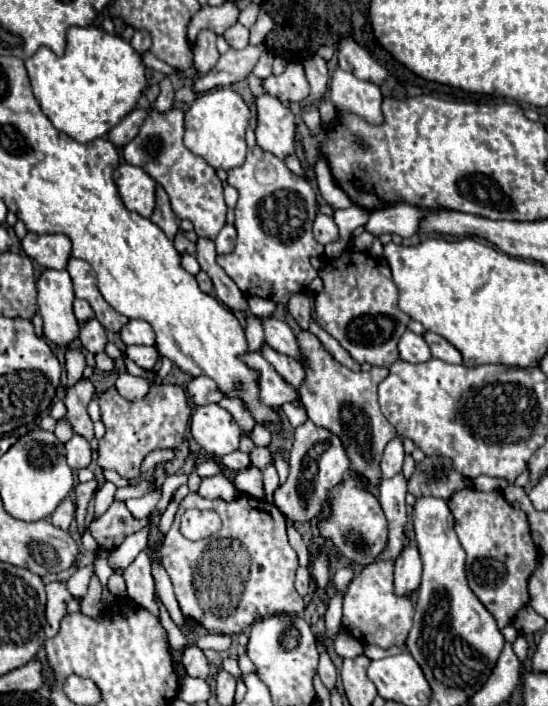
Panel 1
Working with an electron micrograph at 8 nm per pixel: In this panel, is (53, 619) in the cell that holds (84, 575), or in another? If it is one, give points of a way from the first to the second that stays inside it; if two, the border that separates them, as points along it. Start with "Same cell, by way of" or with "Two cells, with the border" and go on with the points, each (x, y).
Two cells, with the border (64, 581), (66, 583), (67, 590), (71, 593), (71, 596), (74, 596), (74, 599)

